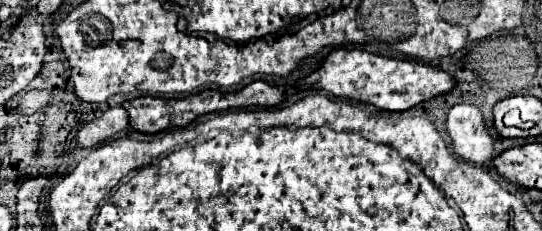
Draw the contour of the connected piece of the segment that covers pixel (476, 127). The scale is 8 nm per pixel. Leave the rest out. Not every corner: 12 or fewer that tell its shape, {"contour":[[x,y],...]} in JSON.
{"contour":[[472,104],[448,108],[452,150],[468,162],[496,156],[484,118]]}

